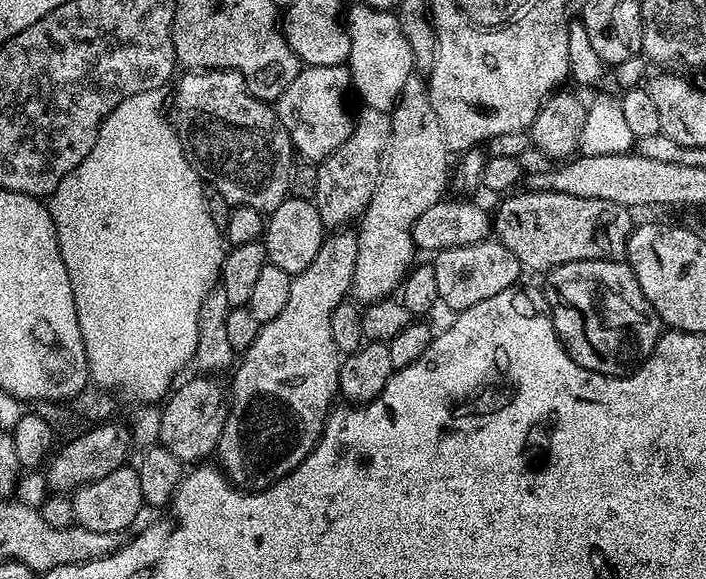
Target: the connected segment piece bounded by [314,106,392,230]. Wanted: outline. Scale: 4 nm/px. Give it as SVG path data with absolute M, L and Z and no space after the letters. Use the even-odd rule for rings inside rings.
M367 106L361 107L361 109L361 112L357 111L355 113L350 138L346 138L346 142L342 142L342 146L338 146L338 150L334 150L334 154L330 154L325 160L319 161L318 164L318 190L314 203L325 229L328 230L339 229L341 226L347 225L344 224L347 220L353 219L352 221L355 221L363 216L366 206L380 181L382 161L385 159L386 149L390 142L392 117L388 112L374 110Z

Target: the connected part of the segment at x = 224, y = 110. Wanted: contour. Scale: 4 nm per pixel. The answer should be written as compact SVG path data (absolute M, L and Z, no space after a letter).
M230 68L188 70L183 74L180 81L175 81L176 93L170 96L170 119L186 158L205 185L222 194L229 204L254 206L254 210L271 214L283 200L289 199L294 167L292 140L280 125L275 107L254 96L242 74Z

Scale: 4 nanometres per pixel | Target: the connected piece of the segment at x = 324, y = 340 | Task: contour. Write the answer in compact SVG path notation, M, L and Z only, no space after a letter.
M336 230L331 234L325 235L318 254L314 254L314 262L310 262L310 266L306 266L306 270L302 270L298 275L292 277L290 298L287 300L282 314L278 314L278 318L274 318L270 322L261 324L258 338L254 338L254 342L250 347L243 349L242 355L235 365L234 371L236 370L236 373L232 376L232 388L230 384L228 417L222 426L222 434L218 438L218 446L214 456L215 459L220 459L218 467L224 473L228 483L237 489L246 492L258 492L261 488L269 488L271 484L277 484L284 476L292 473L308 457L312 447L320 440L320 432L324 429L326 413L334 404L332 395L335 397L340 387L340 361L342 354L334 346L334 338L330 338L330 314L334 314L336 307L349 295L352 279L354 278L354 262L358 262L358 238L356 237L356 232L352 230L350 232L344 231L348 230Z

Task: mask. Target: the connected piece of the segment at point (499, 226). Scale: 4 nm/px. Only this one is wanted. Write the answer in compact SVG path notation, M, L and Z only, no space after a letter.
M531 190L513 191L511 194L505 195L504 200L500 204L500 209L494 212L494 236L500 241L502 246L506 246L506 250L510 250L510 254L514 254L514 258L518 258L521 269L532 272L541 272L547 274L552 269L562 266L566 262L578 262L579 260L624 260L628 255L628 239L634 227L633 213L629 209L618 206L614 202L606 202L602 198L578 198L578 194L562 194L561 192L534 192Z

